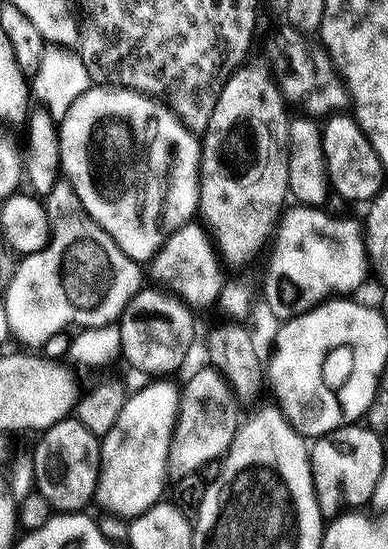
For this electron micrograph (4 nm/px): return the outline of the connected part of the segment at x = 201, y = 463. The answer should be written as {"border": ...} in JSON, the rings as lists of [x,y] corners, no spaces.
{"border":[[[204,365],[201,371],[194,372],[185,381],[184,387],[182,383],[179,393],[178,414],[168,454],[168,477],[172,481],[203,472],[204,466],[212,460],[223,460],[229,445],[234,441],[236,428],[242,422],[242,407],[231,385],[211,365]]]}

